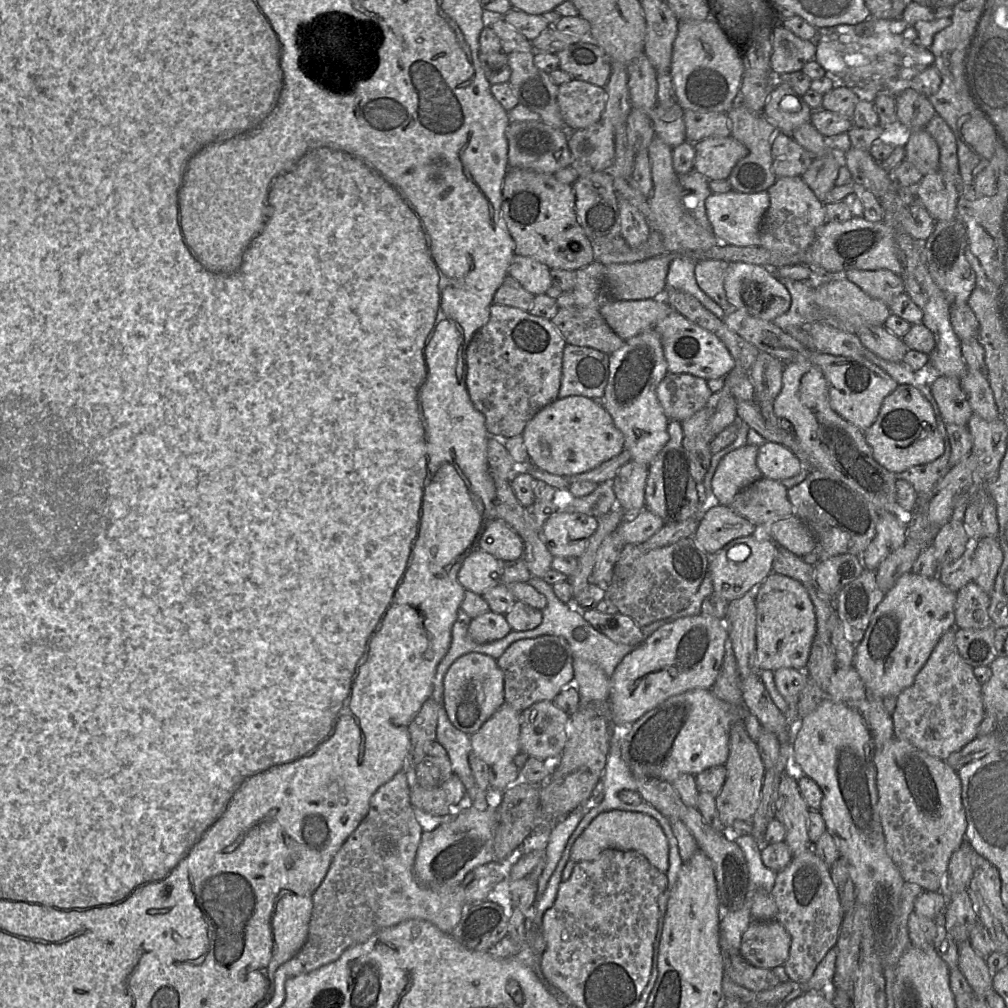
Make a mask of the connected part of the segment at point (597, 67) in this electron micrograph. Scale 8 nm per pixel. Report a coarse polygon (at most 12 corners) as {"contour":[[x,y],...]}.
{"contour":[[590,38],[556,54],[573,79],[605,88],[611,62]]}

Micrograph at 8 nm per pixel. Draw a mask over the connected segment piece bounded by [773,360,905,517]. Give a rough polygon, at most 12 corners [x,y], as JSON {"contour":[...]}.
{"contour":[[784,363],[773,412],[811,470],[905,517],[895,474],[832,409],[819,367]]}

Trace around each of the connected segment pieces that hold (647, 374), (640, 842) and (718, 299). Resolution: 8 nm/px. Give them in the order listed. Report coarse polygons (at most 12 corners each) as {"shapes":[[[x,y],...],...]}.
{"shapes":[[[655,328],[609,355],[601,403],[630,460],[669,440],[656,396],[667,373]],[[641,812],[600,813],[574,842],[570,859],[606,849],[639,852],[665,874],[667,837]],[[701,260],[695,278],[727,313],[724,279],[729,262]]]}

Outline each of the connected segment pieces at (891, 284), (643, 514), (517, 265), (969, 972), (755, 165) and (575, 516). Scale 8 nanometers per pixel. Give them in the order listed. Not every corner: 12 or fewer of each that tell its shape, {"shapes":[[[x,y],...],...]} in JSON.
{"shapes":[[[848,270],[844,278],[887,305],[904,292],[889,270]],[[643,509],[626,515],[617,531],[625,544],[641,544],[663,527]],[[515,255],[507,276],[535,296],[552,286],[549,267]],[[970,940],[957,944],[959,967],[975,994],[993,990],[993,973]],[[741,102],[726,114],[747,155],[728,177],[733,191],[766,191],[777,180],[777,128]],[[561,508],[540,535],[553,557],[579,558],[598,518]]]}

